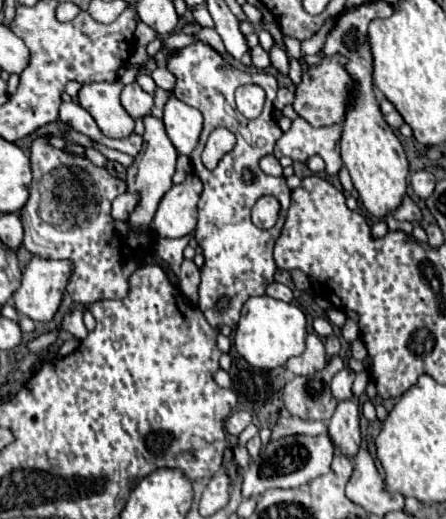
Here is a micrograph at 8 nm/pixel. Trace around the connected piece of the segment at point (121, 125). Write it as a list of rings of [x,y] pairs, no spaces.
[[[137,46],[129,58],[131,68],[115,83],[89,83],[77,95],[79,105],[89,111],[105,137],[129,137],[133,133],[133,119],[119,103],[119,93],[125,85],[133,83],[140,70],[149,62],[144,47]]]

